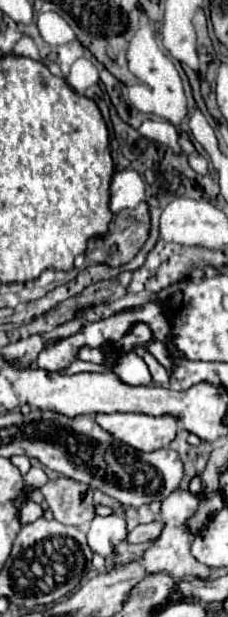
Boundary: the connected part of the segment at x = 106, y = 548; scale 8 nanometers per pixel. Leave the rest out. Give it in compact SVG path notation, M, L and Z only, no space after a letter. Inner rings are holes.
M113 513L107 517L95 515L95 519L89 523L89 531L87 531L89 547L103 557L113 555L115 549L121 543L125 543L125 535L127 535L127 525L119 513Z

